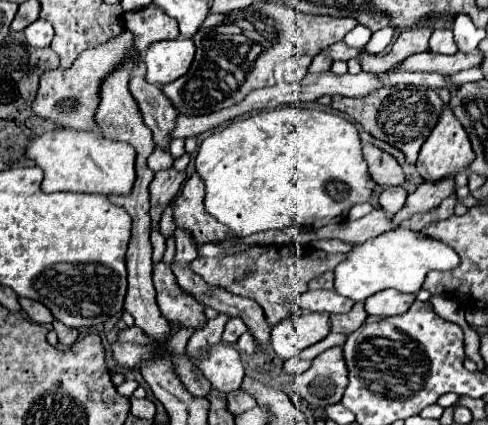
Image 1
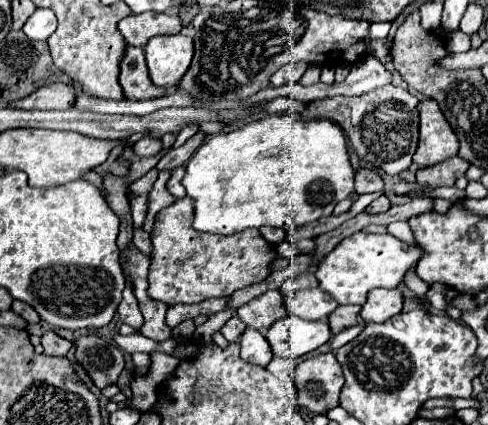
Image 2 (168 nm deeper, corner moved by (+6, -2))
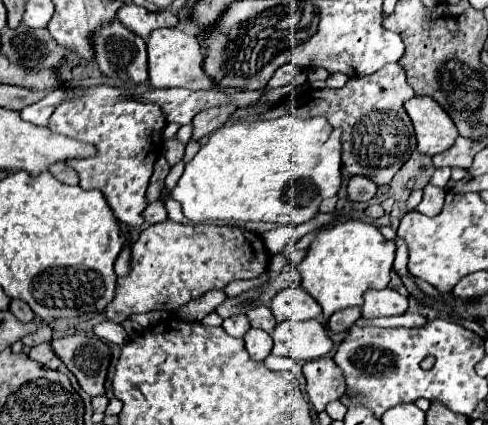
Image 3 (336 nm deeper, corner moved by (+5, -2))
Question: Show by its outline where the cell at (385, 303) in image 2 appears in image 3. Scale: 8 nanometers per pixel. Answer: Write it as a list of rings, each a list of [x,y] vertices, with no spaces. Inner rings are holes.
[[[366,290],[362,304],[362,318],[380,318],[380,316],[400,316],[408,308],[408,298],[396,290]]]

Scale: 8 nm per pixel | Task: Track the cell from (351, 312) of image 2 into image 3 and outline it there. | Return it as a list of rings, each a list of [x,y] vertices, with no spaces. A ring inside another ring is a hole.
[[[352,306],[352,308],[346,308],[346,310],[338,310],[330,316],[330,322],[328,322],[328,328],[332,334],[336,332],[346,332],[350,324],[354,324],[356,320],[360,318],[360,306]]]

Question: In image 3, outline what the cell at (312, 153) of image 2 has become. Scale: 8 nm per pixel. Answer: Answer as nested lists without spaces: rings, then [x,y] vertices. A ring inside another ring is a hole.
[[[282,116],[274,120],[238,120],[214,130],[208,142],[186,164],[184,174],[172,188],[170,196],[180,202],[182,214],[192,222],[202,220],[242,220],[242,222],[272,222],[272,224],[302,224],[310,220],[322,200],[336,196],[340,190],[340,130],[332,128],[326,118],[314,116],[300,120]]]

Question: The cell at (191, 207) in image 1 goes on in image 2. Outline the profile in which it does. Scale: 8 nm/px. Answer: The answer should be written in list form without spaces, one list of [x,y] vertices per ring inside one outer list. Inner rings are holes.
[[[189,196],[175,200],[155,216],[153,260],[149,266],[149,296],[173,304],[195,304],[209,298],[225,298],[239,288],[263,282],[277,252],[257,228],[233,236],[197,232],[193,228],[193,202]]]

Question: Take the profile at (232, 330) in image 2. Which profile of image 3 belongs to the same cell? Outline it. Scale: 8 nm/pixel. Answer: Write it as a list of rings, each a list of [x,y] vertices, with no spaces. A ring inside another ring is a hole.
[[[240,314],[240,316],[230,316],[230,318],[224,320],[222,328],[224,328],[230,336],[234,336],[234,338],[242,338],[242,336],[250,330],[250,320],[248,320],[248,316],[244,316],[244,314]]]

